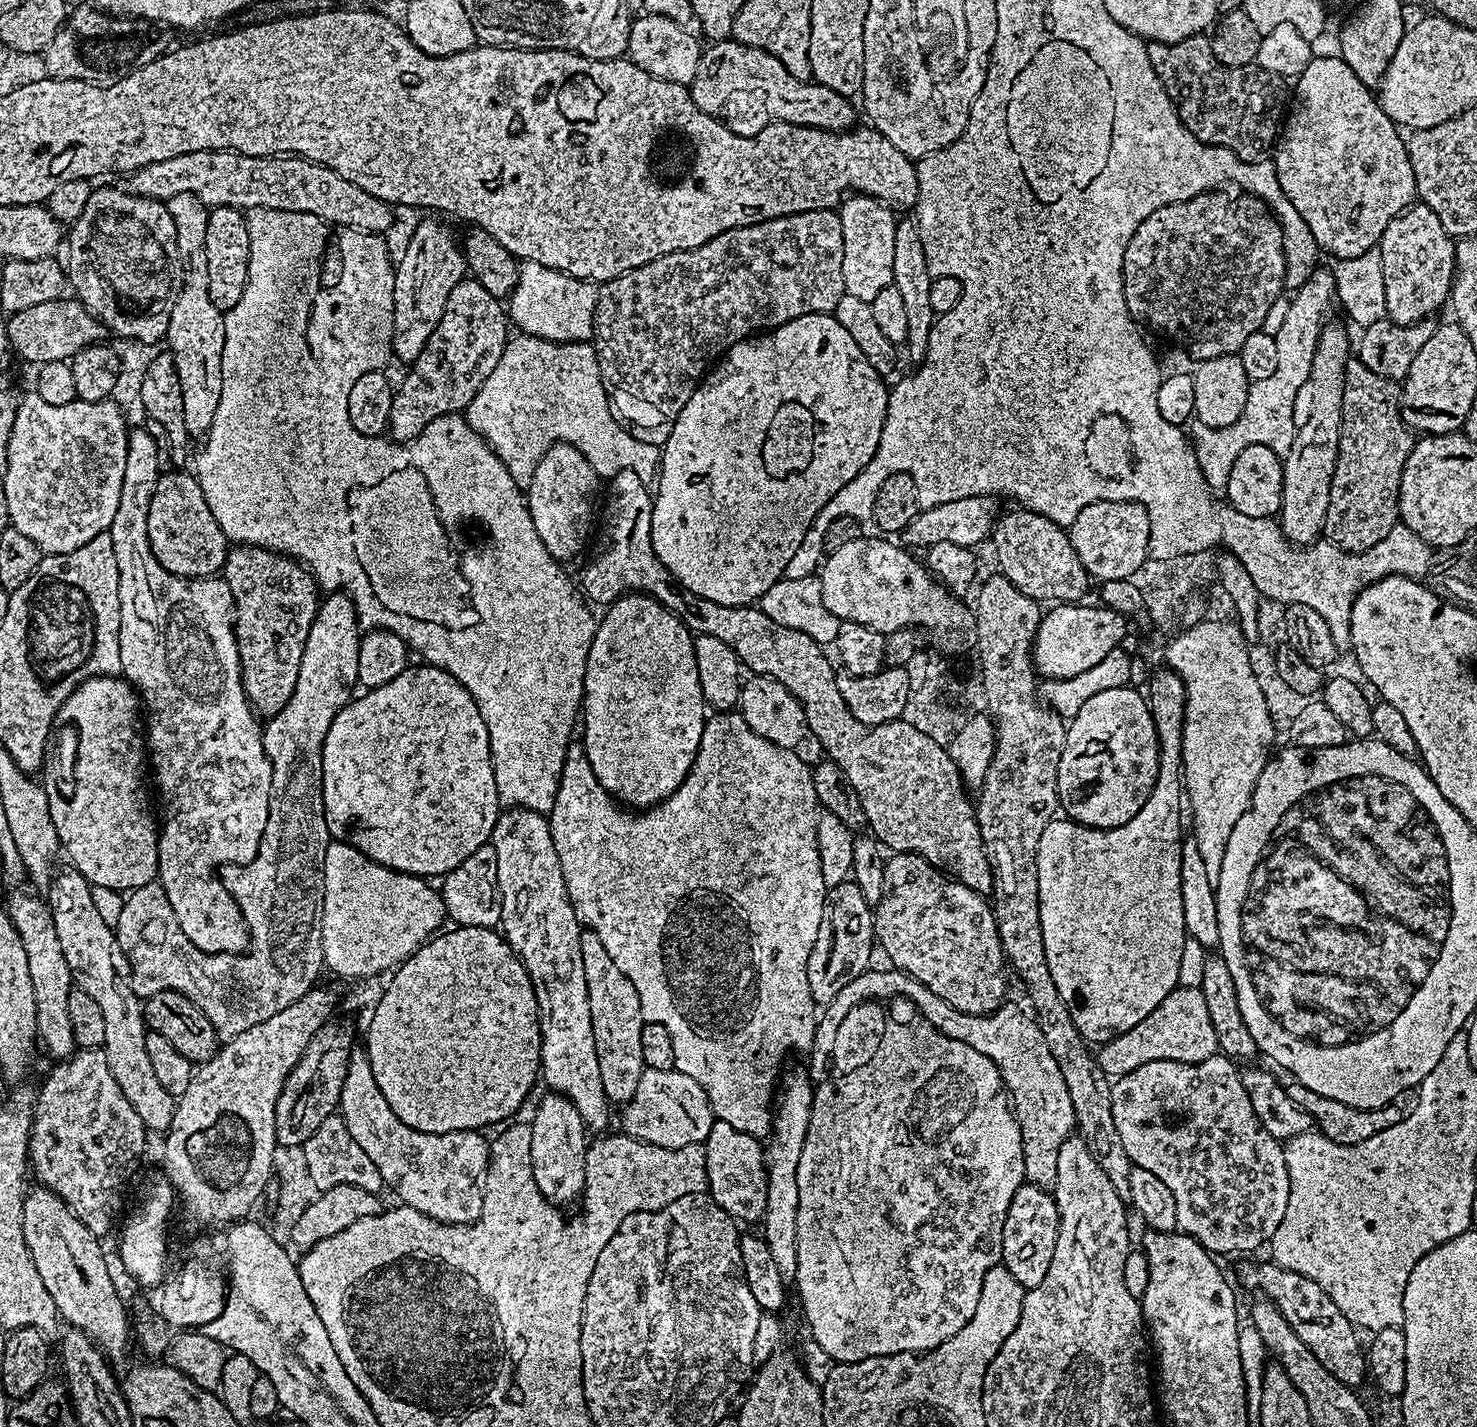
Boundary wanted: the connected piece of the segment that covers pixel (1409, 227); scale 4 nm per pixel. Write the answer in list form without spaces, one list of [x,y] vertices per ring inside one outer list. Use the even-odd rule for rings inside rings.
[[[1405,211],[1403,214],[1396,216],[1392,221],[1390,221],[1389,224],[1385,226],[1382,231],[1378,234],[1378,248],[1380,244],[1380,288],[1382,291],[1384,291],[1384,312],[1389,321],[1393,325],[1399,326],[1402,324],[1416,324],[1420,320],[1426,320],[1429,319],[1433,315],[1432,311],[1435,310],[1436,307],[1439,306],[1441,303],[1442,305],[1445,303],[1446,297],[1450,291],[1450,284],[1449,281],[1446,279],[1446,272],[1444,276],[1444,260],[1442,257],[1440,257],[1440,248],[1438,245],[1436,245],[1436,236],[1437,233],[1433,231],[1431,232],[1430,229],[1428,229],[1428,224],[1426,221],[1423,220],[1420,216],[1415,216],[1414,213]]]

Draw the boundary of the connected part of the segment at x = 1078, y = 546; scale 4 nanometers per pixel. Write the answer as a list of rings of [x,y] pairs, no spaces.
[[[1099,500],[1086,506],[1066,528],[1068,547],[1077,564],[1093,581],[1124,582],[1142,560],[1138,545],[1142,540],[1142,516],[1136,505],[1113,500]]]

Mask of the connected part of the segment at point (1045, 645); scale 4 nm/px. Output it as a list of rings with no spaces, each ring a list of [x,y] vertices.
[[[1079,603],[1061,604],[1048,610],[1048,613],[1040,620],[1040,625],[1034,628],[1034,643],[1031,645],[1032,656],[1036,659],[1035,671],[1041,672],[1041,677],[1049,680],[1068,679],[1076,674],[1081,674],[1090,666],[1100,662],[1106,655],[1117,651],[1118,646],[1124,640],[1124,620],[1119,616],[1120,612],[1105,606],[1098,608],[1080,608]]]

